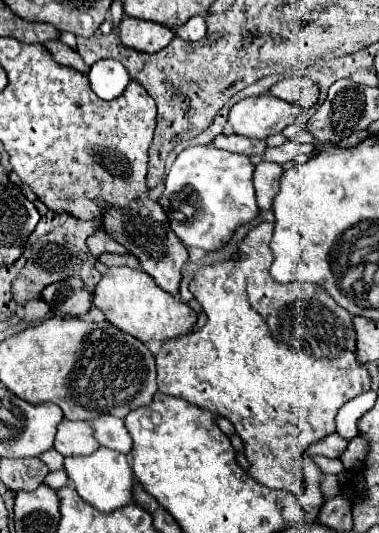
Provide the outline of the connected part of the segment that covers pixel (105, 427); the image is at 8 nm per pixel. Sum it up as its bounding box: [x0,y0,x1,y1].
[92,416,132,454]

